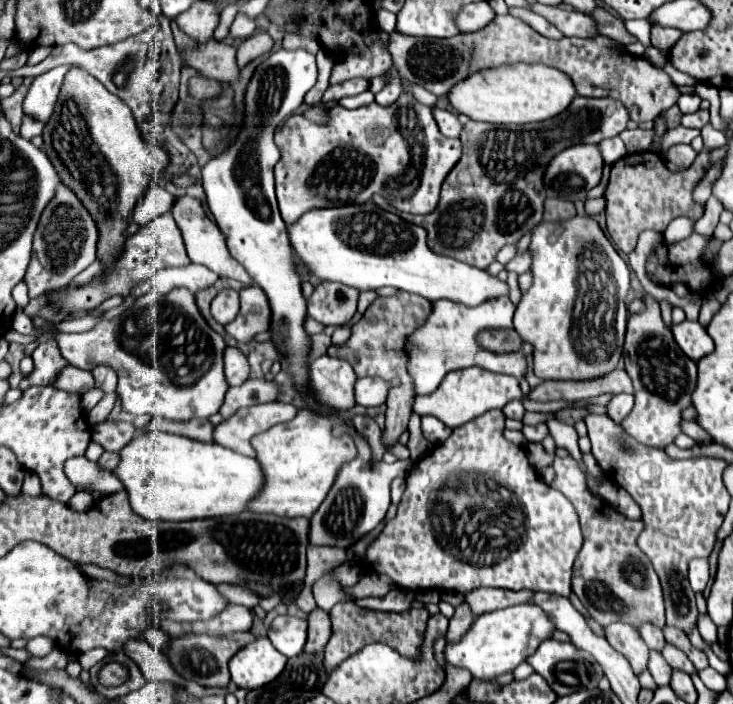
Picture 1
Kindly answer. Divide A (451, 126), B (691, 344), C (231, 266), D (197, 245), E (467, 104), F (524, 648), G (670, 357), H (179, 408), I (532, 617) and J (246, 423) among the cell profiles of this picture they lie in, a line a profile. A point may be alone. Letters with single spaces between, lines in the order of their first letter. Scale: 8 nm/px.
A
B
C D
E
F I
G
H
J

